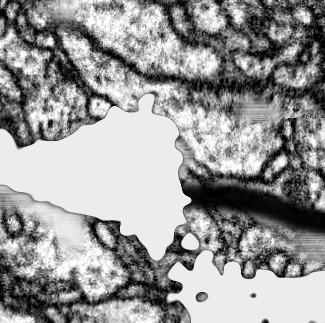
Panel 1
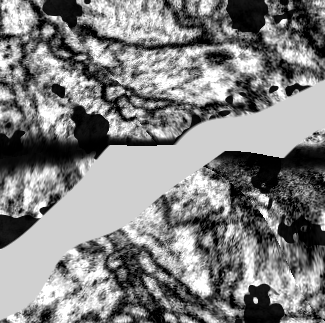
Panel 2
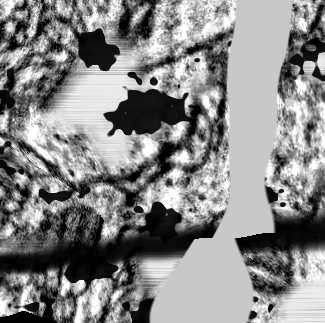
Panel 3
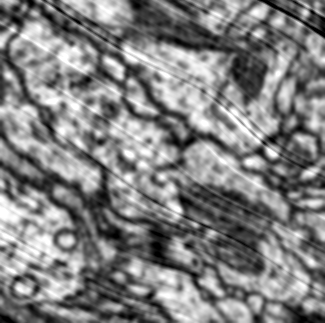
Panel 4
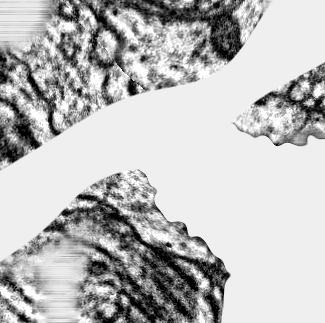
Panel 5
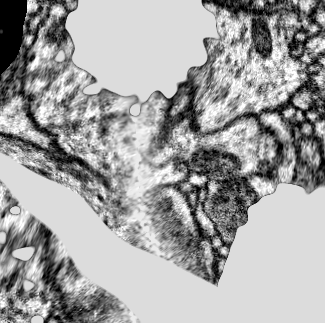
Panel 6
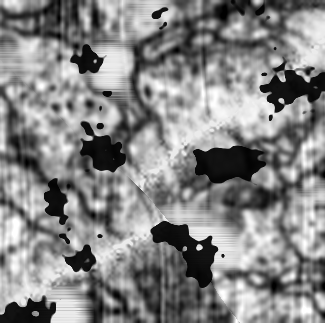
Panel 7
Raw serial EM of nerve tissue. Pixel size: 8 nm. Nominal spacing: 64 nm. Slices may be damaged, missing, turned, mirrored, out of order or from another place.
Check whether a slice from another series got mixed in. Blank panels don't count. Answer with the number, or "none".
none

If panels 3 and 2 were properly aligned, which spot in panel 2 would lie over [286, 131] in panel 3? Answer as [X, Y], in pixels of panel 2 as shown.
[85, 97]

